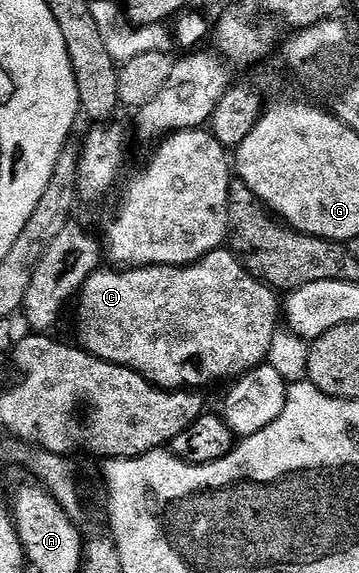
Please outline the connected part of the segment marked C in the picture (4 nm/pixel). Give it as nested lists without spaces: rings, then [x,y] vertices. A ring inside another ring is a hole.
[[[229,249],[208,251],[190,263],[193,263],[190,267],[181,267],[185,265],[133,265],[128,269],[113,269],[117,271],[104,271],[104,269],[92,271],[85,278],[85,284],[75,299],[78,339],[76,342],[96,359],[130,367],[133,371],[138,371],[144,379],[149,379],[157,386],[166,389],[205,389],[212,379],[217,379],[220,375],[234,374],[233,376],[236,376],[238,373],[244,373],[264,364],[268,357],[268,349],[271,347],[272,335],[279,329],[279,323],[277,323],[277,315],[279,319],[278,292],[265,280],[254,275]]]

